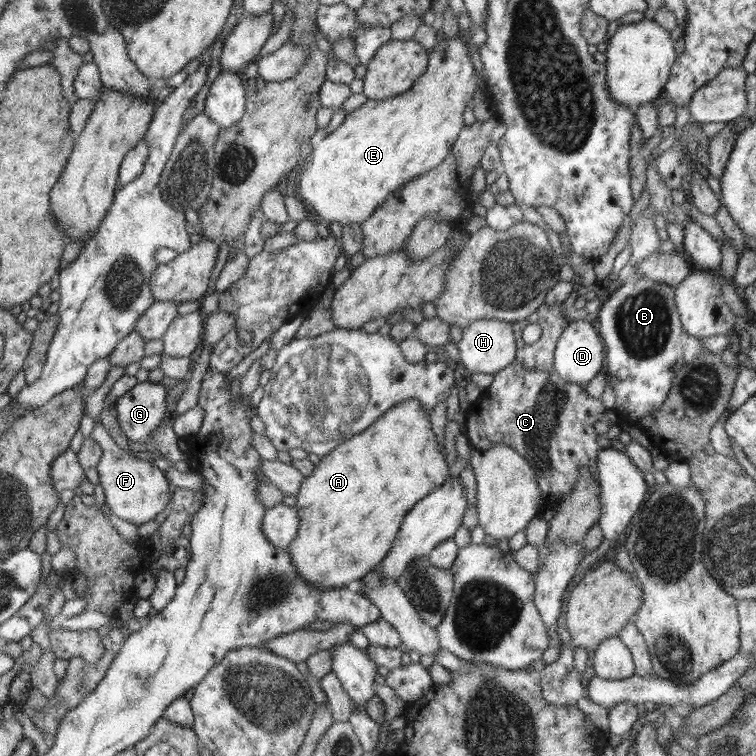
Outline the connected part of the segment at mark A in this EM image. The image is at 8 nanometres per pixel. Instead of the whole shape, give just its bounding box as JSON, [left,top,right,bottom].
[288,400,449,589]

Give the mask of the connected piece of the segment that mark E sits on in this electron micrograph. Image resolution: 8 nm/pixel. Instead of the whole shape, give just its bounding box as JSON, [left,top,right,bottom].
[296,36,478,225]

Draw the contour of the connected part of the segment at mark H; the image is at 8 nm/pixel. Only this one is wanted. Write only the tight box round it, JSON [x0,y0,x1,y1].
[457,319,516,374]

